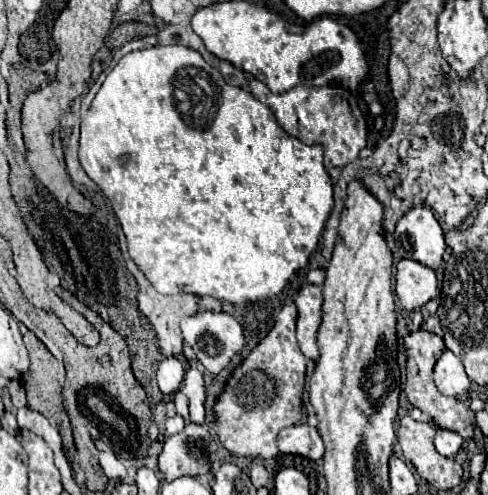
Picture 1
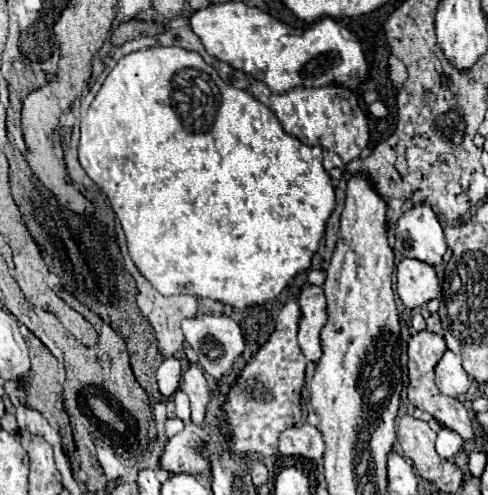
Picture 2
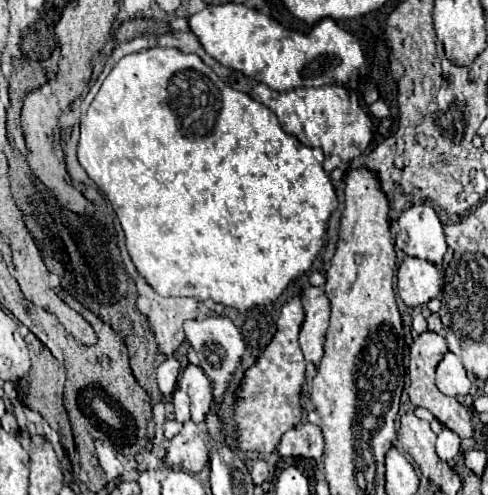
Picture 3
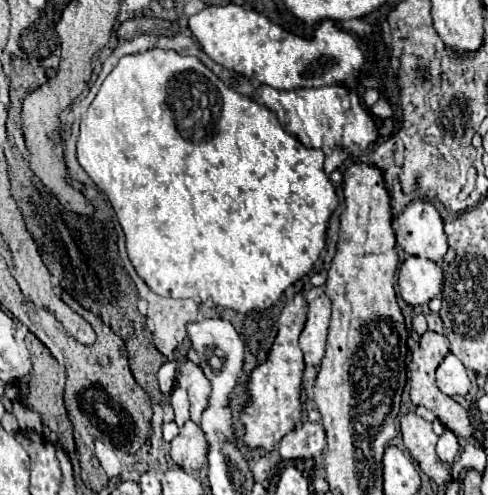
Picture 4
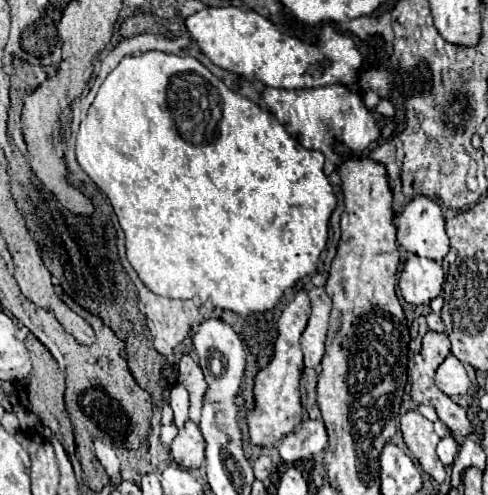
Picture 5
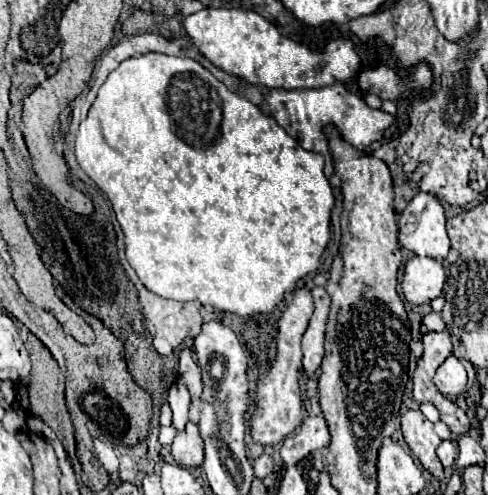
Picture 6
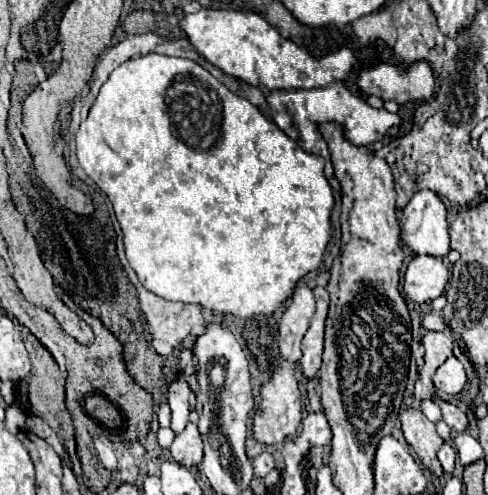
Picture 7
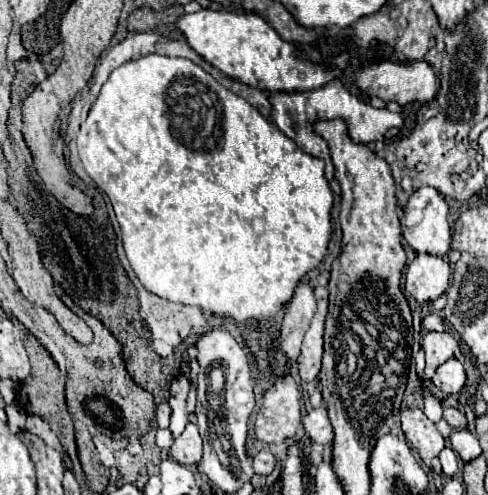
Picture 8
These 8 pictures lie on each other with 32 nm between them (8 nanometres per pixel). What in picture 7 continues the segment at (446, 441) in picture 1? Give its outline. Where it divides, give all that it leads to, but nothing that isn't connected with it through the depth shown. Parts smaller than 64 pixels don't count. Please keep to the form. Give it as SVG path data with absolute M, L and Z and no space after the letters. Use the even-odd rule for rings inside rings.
M448 442L440 448L438 458L442 460L442 468L444 468L444 472L446 472L446 474L452 474L454 468L456 468L456 452L454 452L454 448L452 448Z

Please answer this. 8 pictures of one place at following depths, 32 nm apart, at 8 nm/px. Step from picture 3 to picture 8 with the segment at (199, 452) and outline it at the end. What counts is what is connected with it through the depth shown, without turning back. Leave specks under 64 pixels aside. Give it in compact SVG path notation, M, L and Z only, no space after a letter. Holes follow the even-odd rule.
M186 428L172 444L170 448L174 460L180 464L198 464L202 460L202 438L198 434L198 428Z

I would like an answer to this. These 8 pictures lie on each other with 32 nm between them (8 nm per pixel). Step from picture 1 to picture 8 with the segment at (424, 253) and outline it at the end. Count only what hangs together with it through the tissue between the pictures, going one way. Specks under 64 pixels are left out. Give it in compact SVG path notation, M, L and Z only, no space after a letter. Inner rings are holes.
M422 186L410 196L404 208L404 216L402 216L402 236L416 252L438 254L438 256L448 254L450 242L452 242L452 232L450 232L450 222L448 222L448 204L444 196L436 192L436 188Z

